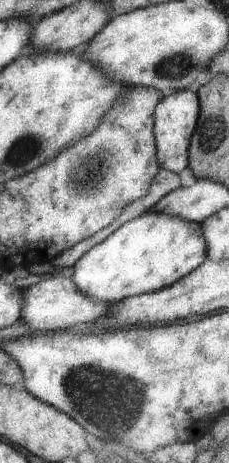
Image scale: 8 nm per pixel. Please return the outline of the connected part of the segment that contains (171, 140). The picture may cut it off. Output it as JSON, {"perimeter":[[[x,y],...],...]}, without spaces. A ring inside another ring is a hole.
{"perimeter":[[[188,88],[173,91],[157,103],[157,107],[153,109],[152,127],[159,170],[165,169],[178,174],[188,166],[188,145],[195,129],[198,113],[199,99],[197,99],[196,93]]]}

